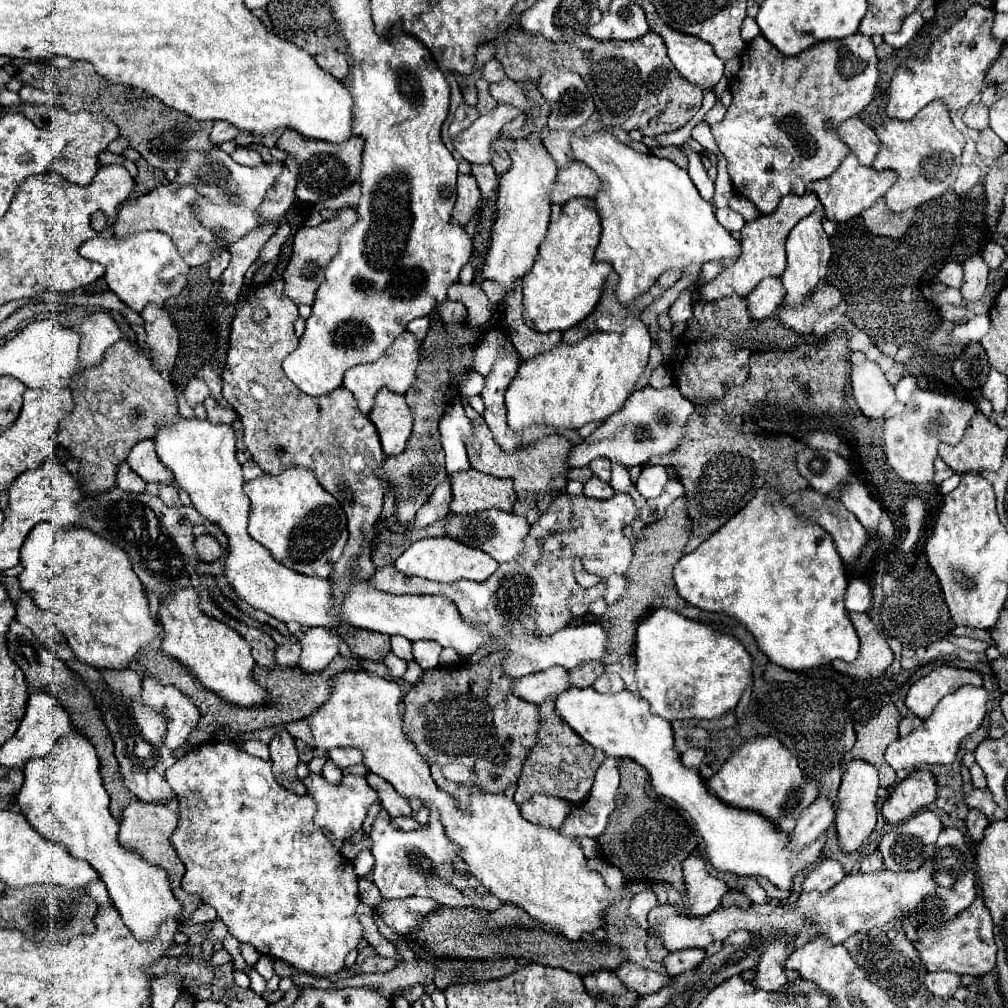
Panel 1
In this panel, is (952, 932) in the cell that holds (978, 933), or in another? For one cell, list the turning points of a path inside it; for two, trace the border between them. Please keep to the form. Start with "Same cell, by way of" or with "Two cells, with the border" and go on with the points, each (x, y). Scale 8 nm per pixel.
Same cell, by way of (964, 936)

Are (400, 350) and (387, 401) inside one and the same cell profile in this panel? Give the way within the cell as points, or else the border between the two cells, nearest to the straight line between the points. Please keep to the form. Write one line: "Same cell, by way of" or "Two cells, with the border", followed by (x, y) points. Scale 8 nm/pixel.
Two cells, with the border (368, 415), (372, 411), (372, 408), (375, 406), (376, 394), (383, 387), (388, 387), (392, 392), (397, 392), (405, 395)

